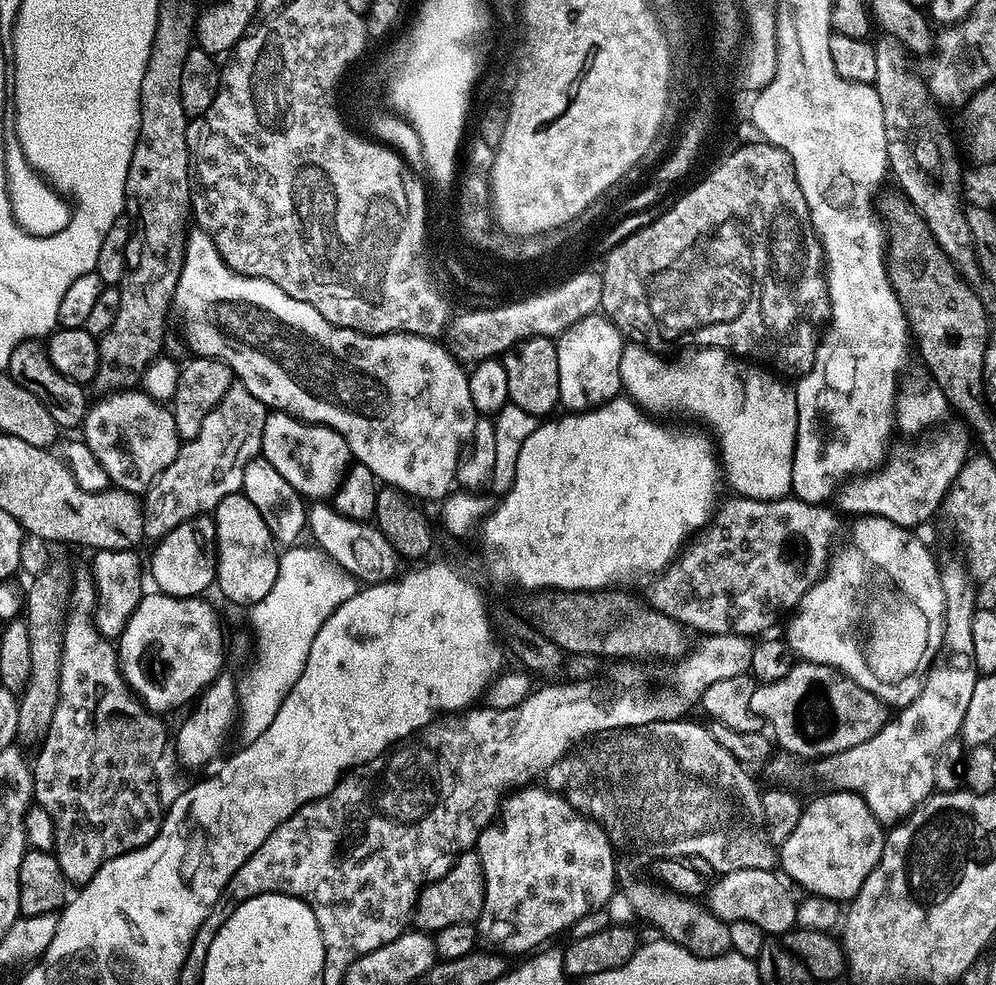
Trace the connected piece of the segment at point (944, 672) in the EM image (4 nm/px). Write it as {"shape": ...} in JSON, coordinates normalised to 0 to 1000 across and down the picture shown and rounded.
{"shape":[[[970,575],[964,579],[964,585],[944,585],[944,590],[948,605],[947,652],[937,675],[932,679],[922,709],[895,728],[878,749],[853,759],[855,768],[851,768],[851,780],[859,782],[859,788],[863,788],[863,792],[859,792],[859,800],[867,800],[867,780],[871,780],[871,788],[880,788],[880,796],[876,796],[876,804],[871,804],[871,808],[880,808],[880,812],[876,812],[873,817],[873,822],[880,820],[880,830],[900,828],[902,834],[906,834],[939,803],[938,786],[942,779],[942,771],[951,754],[963,746],[971,718],[974,717],[975,706],[978,705],[978,696],[984,687],[976,672],[978,651],[975,649],[975,632],[982,616],[981,596]]]}

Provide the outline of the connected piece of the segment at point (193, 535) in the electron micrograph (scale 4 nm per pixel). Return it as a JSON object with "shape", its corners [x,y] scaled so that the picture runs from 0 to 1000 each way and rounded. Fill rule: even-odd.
{"shape":[[[212,523],[196,524],[183,530],[175,538],[160,545],[157,557],[153,560],[153,589],[160,600],[168,605],[201,605],[209,596],[213,597],[217,587],[217,540]]]}

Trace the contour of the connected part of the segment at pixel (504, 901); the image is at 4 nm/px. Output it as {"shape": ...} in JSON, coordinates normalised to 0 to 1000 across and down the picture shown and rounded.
{"shape":[[[528,798],[511,807],[500,825],[500,835],[487,841],[478,853],[476,864],[483,871],[487,889],[487,916],[480,935],[480,950],[485,957],[486,954],[490,957],[487,959],[502,969],[537,968],[553,955],[550,954],[553,950],[568,945],[594,921],[604,921],[620,906],[619,866],[610,848],[602,842],[602,838],[595,837],[591,829],[576,822],[563,805],[551,803],[546,798]]]}

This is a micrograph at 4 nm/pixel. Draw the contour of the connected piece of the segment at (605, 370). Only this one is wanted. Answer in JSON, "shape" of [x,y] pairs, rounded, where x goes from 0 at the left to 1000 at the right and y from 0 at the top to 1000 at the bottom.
{"shape":[[[595,319],[576,327],[558,345],[560,355],[560,400],[571,419],[601,414],[623,401],[622,369],[628,342],[605,319]]]}

